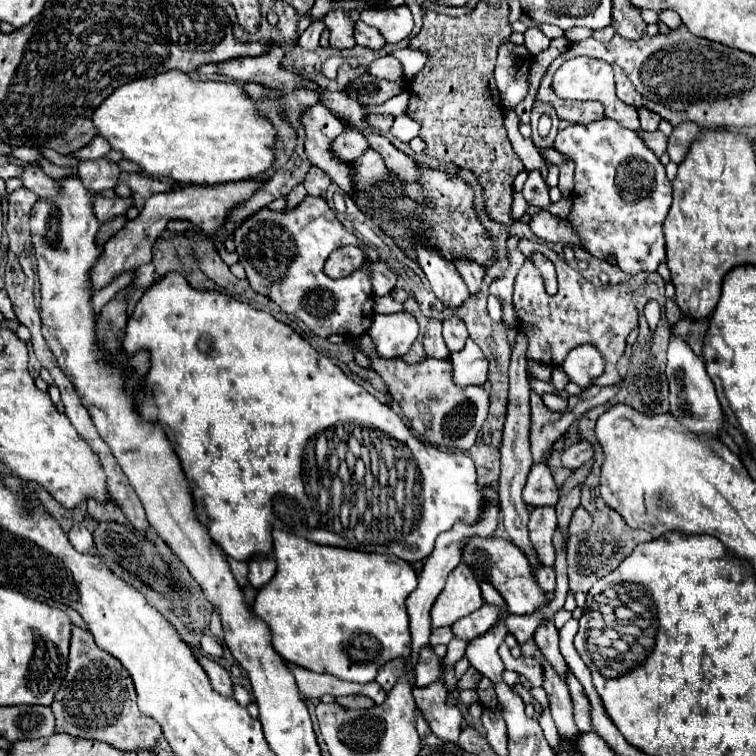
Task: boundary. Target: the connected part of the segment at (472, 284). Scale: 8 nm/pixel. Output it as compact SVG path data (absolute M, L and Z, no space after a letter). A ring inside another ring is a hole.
M467 259L457 261L457 263L455 263L455 267L457 267L459 275L463 277L463 281L467 283L467 287L469 287L471 295L475 295L475 293L479 291L481 283L483 283L483 277L485 277L483 267L477 267L477 263L467 263Z

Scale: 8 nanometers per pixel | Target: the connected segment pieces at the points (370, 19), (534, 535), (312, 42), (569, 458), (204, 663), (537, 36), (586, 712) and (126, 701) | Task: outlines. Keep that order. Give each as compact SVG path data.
M405 5L385 11L377 11L377 9L361 11L361 21L369 23L371 27L377 27L387 39L387 43L403 41L413 29L413 15Z
M537 507L529 515L529 539L539 555L539 561L543 565L553 565L555 561L555 549L551 543L553 531L557 527L555 507Z
M313 21L311 27L307 27L307 31L299 37L297 45L301 45L307 51L315 51L319 47L319 37L321 37L323 29L325 29L325 25L321 21Z
M577 441L573 445L569 445L563 453L563 465L569 467L571 471L581 467L581 463L589 461L593 457L593 447L589 441Z
M191 649L191 651L193 651L193 655L197 655L197 657L199 657L199 663L201 663L201 667L207 671L207 675L209 675L209 679L211 679L213 689L215 689L217 693L225 695L225 697L233 697L233 683L231 683L229 673L227 673L219 663L215 663L213 659L203 657L197 649Z
M529 27L527 33L525 33L525 47L531 55L537 55L541 51L545 51L549 47L551 39L547 39L537 27Z
M569 673L569 683L567 683L571 695L573 695L573 705L575 705L575 723L583 733L593 731L593 723L591 723L591 705L589 699L581 687L581 683L577 683L577 679L573 679L573 673Z
M73 627L71 653L65 681L53 697L51 711L55 715L57 733L67 733L81 739L105 741L117 749L155 747L161 737L161 727L137 707L137 693L129 671L107 651L101 651L87 629Z

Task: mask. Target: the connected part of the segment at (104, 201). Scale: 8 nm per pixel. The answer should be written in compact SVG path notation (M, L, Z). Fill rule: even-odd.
M95 193L95 199L93 199L93 207L95 207L95 215L99 219L99 223L107 223L111 221L113 217L117 217L119 213L125 215L129 207L133 207L135 201L133 197L115 197L115 199L107 199L107 197L101 197L99 193Z

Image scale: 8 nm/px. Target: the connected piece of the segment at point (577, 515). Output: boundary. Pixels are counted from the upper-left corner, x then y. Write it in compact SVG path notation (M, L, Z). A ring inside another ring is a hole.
M577 507L571 517L571 523L569 523L569 535L579 535L579 533L589 531L591 523L593 523L591 515L583 507Z

